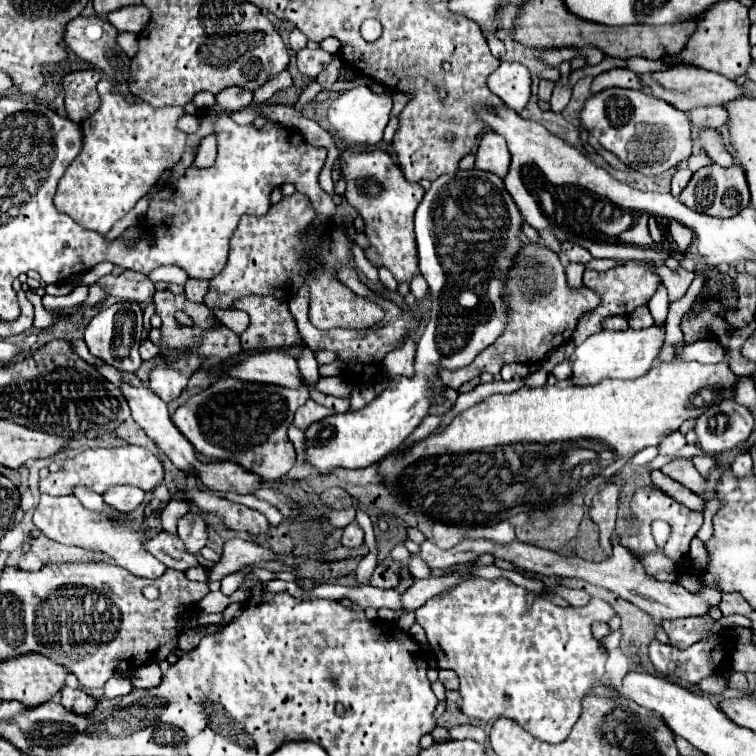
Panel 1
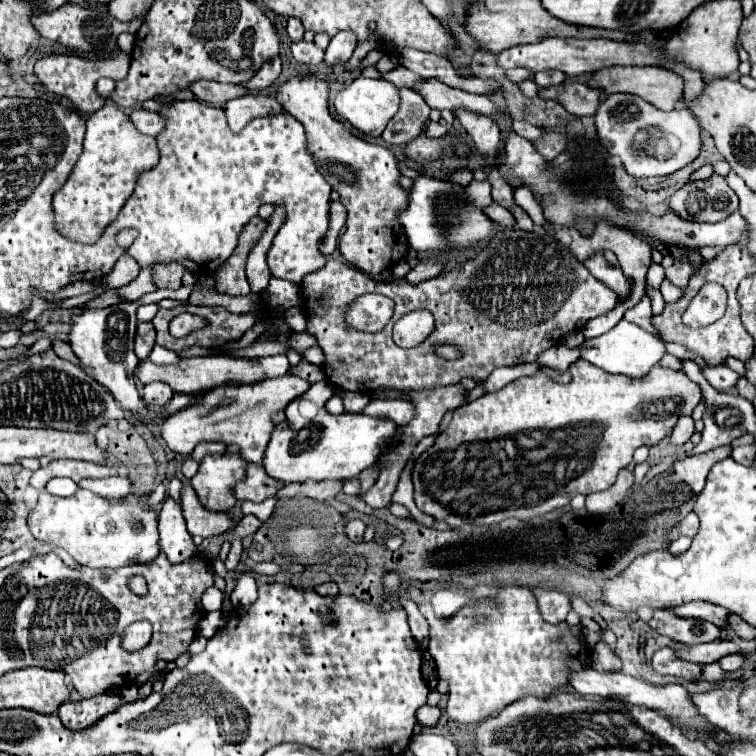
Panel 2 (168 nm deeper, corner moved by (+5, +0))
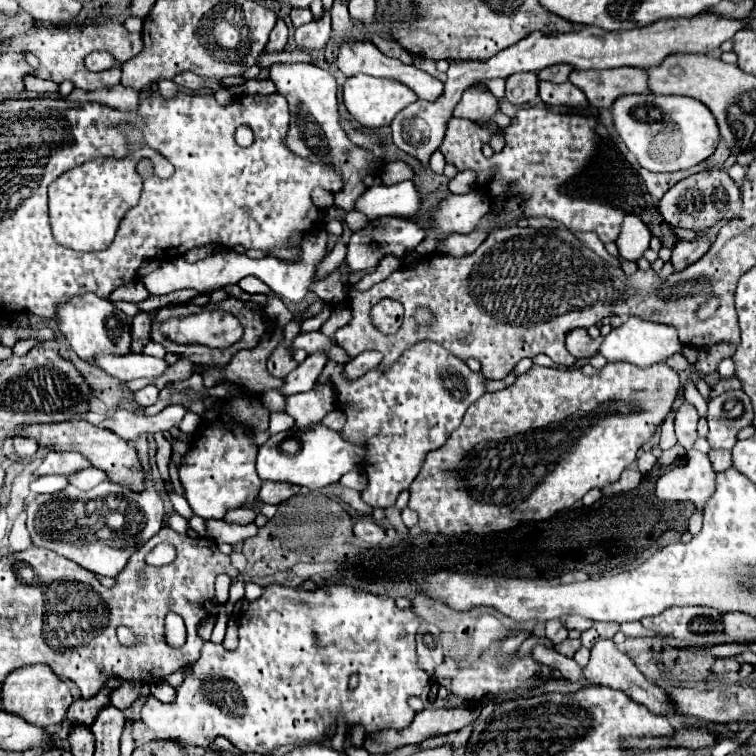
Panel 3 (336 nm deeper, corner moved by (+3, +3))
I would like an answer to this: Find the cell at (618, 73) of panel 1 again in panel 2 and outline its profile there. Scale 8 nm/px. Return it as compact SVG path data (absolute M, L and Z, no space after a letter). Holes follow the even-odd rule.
M570 83L570 85L540 89L540 97L558 99L568 113L582 117L582 115L594 115L596 107L604 97L604 91L600 87L590 87L584 83Z

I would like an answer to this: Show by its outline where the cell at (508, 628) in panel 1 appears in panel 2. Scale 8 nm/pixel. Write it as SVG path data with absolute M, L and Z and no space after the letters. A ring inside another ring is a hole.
M500 585L496 587L494 595L488 597L488 601L490 603L482 603L482 605L466 605L448 619L436 617L430 603L418 605L420 613L428 619L428 625L430 625L428 651L436 661L438 677L450 683L446 713L460 723L482 723L490 715L500 713L510 703L528 695L548 699L552 693L566 687L568 677L572 675L572 669L568 667L568 663L576 659L578 653L572 655L568 647L578 645L580 649L584 649L584 655L588 655L586 645L570 631L570 625L566 621L558 625L550 625L542 619L536 599L528 587Z

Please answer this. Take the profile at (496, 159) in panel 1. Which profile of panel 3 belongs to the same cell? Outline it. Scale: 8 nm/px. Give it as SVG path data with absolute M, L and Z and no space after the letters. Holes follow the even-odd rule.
M470 86L464 94L462 100L458 102L454 116L456 118L468 118L472 122L480 118L488 118L498 112L498 98L486 90L486 88L474 88Z

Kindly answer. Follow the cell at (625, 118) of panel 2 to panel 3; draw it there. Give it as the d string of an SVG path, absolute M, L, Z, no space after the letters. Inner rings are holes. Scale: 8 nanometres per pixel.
M632 94L618 98L612 106L614 126L626 148L638 158L640 166L652 172L684 170L700 164L714 154L720 134L710 110L686 96Z

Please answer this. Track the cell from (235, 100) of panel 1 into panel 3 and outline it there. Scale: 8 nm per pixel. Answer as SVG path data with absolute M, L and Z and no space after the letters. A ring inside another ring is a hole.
M182 72L174 78L174 82L182 88L188 88L188 90L202 90L204 88L204 80L200 76L196 76L194 72Z

